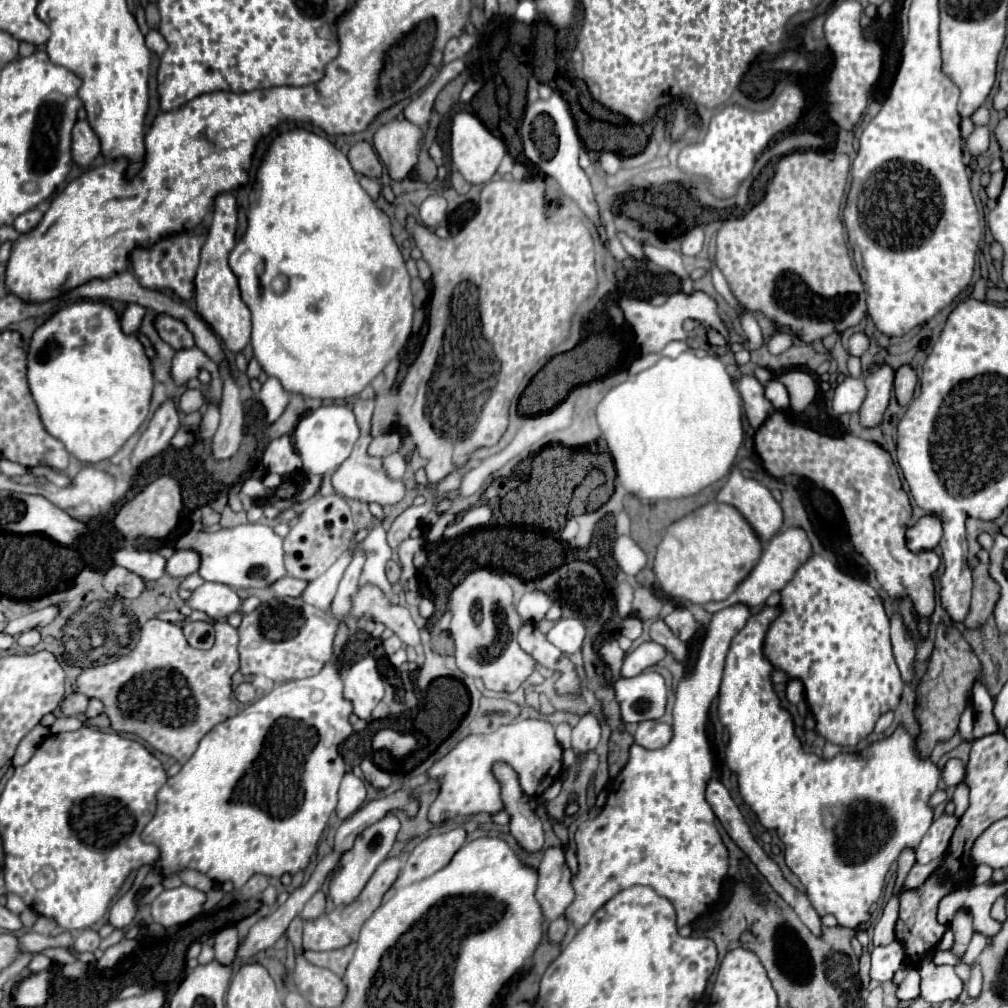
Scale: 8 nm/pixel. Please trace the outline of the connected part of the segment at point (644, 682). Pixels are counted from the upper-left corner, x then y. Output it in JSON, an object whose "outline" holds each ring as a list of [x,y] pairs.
{"outline":[[[642,672],[632,678],[620,676],[614,690],[624,722],[656,720],[664,714],[666,684],[658,672]]]}

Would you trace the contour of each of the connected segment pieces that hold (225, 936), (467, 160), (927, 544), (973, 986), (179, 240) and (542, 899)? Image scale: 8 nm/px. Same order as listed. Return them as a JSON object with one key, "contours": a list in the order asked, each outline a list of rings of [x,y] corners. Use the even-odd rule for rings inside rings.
{"contours":[[[[234,926],[218,932],[216,934],[216,944],[214,944],[216,962],[222,964],[222,966],[230,966],[236,960],[238,946],[240,946],[240,938],[238,938],[238,932],[236,932]]],[[[460,112],[454,116],[452,120],[452,162],[458,168],[458,172],[466,178],[468,184],[486,184],[494,176],[504,154],[506,154],[504,141],[486,130],[484,124],[474,114]]],[[[924,516],[906,530],[906,548],[912,552],[934,550],[942,538],[942,524],[936,516]]],[[[974,964],[970,980],[968,980],[968,996],[976,998],[980,994],[980,990],[982,990],[982,972],[980,972],[980,966]]],[[[184,232],[174,238],[166,238],[156,242],[152,248],[136,248],[130,256],[134,274],[138,282],[144,288],[170,288],[174,290],[180,298],[192,298],[192,288],[194,288],[194,274],[198,268],[198,256],[200,248],[204,244],[204,234],[202,232]]],[[[550,846],[544,850],[540,862],[540,880],[536,888],[536,900],[548,920],[556,920],[566,912],[574,900],[572,874],[566,866],[566,856],[562,846]]]]}

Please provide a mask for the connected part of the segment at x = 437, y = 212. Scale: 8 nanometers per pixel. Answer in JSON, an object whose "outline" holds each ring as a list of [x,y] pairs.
{"outline":[[[428,196],[420,206],[420,220],[428,228],[436,228],[446,218],[446,200],[442,196]]]}

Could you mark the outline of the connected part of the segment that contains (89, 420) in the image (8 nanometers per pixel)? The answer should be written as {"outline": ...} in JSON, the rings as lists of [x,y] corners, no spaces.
{"outline":[[[76,300],[62,306],[34,330],[26,350],[26,380],[44,428],[84,464],[108,460],[124,446],[148,416],[154,388],[152,364],[138,336],[124,334],[120,316],[112,306],[92,300]]]}

